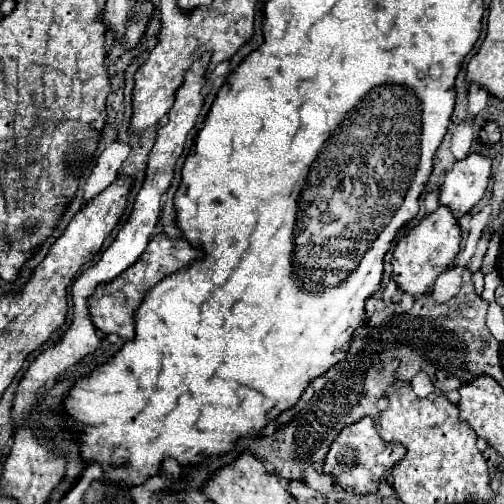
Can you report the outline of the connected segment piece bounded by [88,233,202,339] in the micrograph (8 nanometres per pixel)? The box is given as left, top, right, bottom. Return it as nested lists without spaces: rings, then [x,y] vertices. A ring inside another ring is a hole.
[[[154,235],[146,247],[146,251],[138,257],[138,261],[134,265],[130,265],[124,273],[120,273],[116,279],[102,283],[96,287],[94,295],[90,297],[90,315],[92,315],[92,323],[98,331],[102,331],[104,335],[108,333],[116,333],[122,339],[132,339],[134,337],[134,313],[140,307],[144,295],[164,277],[176,273],[178,269],[194,263],[196,259],[200,259],[202,253],[198,249],[194,249],[186,239],[178,237],[166,237],[162,235]]]

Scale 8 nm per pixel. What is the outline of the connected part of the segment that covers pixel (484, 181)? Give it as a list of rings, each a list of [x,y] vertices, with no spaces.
[[[470,153],[466,159],[456,161],[446,173],[440,187],[440,205],[448,207],[456,219],[466,215],[482,197],[490,179],[490,159]]]

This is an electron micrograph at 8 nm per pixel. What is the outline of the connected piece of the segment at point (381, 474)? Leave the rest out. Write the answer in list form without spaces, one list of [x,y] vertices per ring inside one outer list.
[[[366,417],[364,421],[358,421],[346,429],[342,429],[342,433],[336,437],[336,441],[332,443],[328,455],[326,455],[326,465],[324,465],[324,473],[332,477],[334,485],[342,487],[344,491],[352,493],[352,495],[368,495],[368,493],[376,493],[378,485],[388,477],[388,473],[392,471],[392,467],[404,457],[404,447],[402,445],[384,445],[382,437],[378,435],[374,421],[370,417]]]

